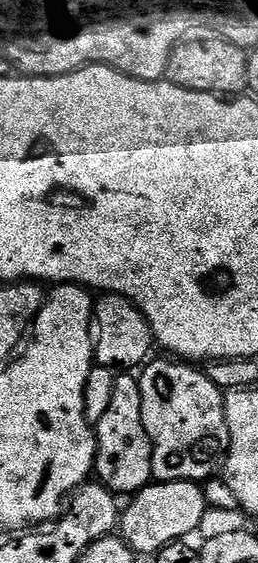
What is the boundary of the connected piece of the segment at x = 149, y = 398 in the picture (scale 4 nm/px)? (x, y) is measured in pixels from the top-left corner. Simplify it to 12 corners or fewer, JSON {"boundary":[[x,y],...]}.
{"boundary":[[152,360],[139,377],[156,482],[224,468],[225,393],[202,368]]}

